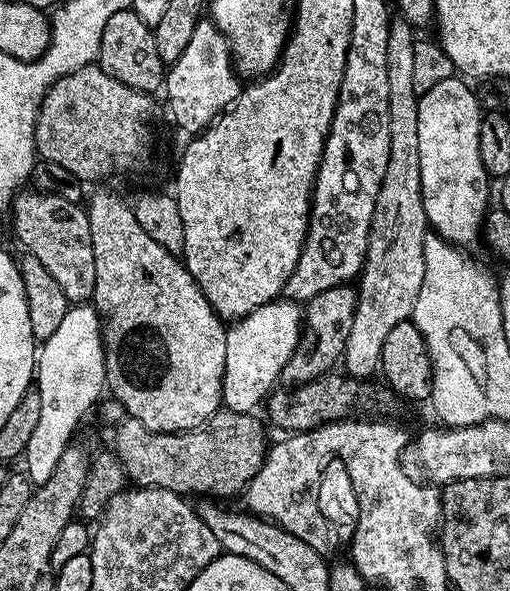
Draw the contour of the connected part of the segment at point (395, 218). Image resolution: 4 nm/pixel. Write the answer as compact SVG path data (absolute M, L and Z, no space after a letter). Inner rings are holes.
M401 17L391 18L388 29L388 169L384 169L384 181L380 181L380 193L376 193L366 260L356 280L356 317L352 317L352 333L348 333L344 356L345 374L363 381L379 370L384 340L400 321L413 316L420 285L424 285L424 237L428 234L428 224L420 185L420 96L412 86L415 42L415 28Z

